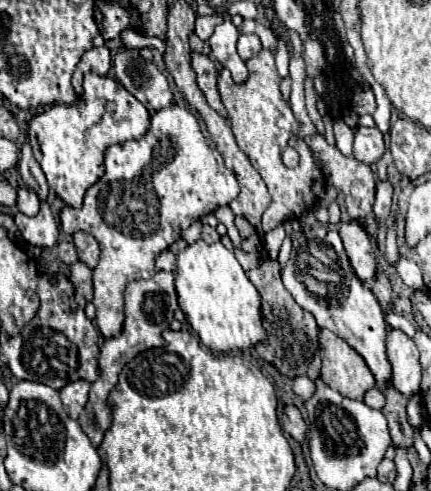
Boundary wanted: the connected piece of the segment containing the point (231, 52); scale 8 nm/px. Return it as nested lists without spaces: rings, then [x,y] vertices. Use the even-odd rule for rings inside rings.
[[[225,18],[223,24],[215,26],[215,32],[213,36],[209,38],[209,44],[211,44],[211,54],[213,58],[231,72],[233,80],[237,84],[243,84],[247,80],[247,66],[245,62],[239,58],[237,54],[237,38],[239,38],[239,30],[231,24],[229,18]]]

